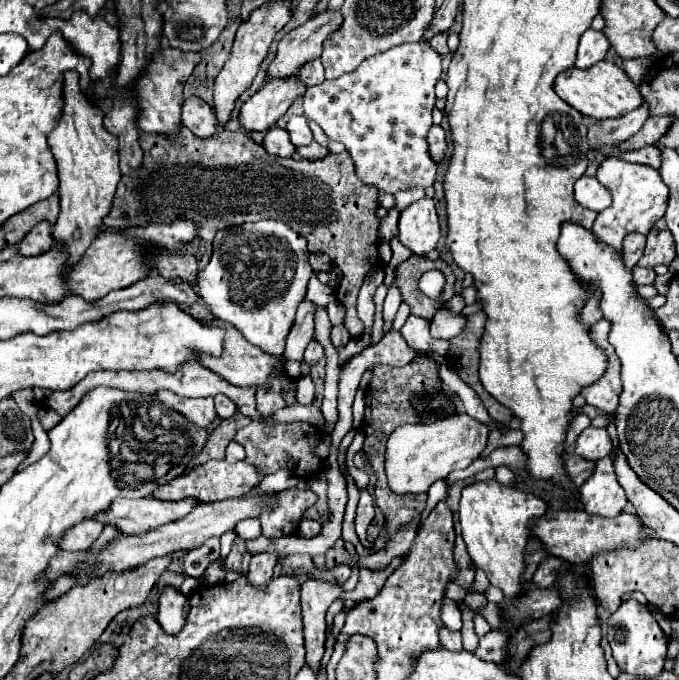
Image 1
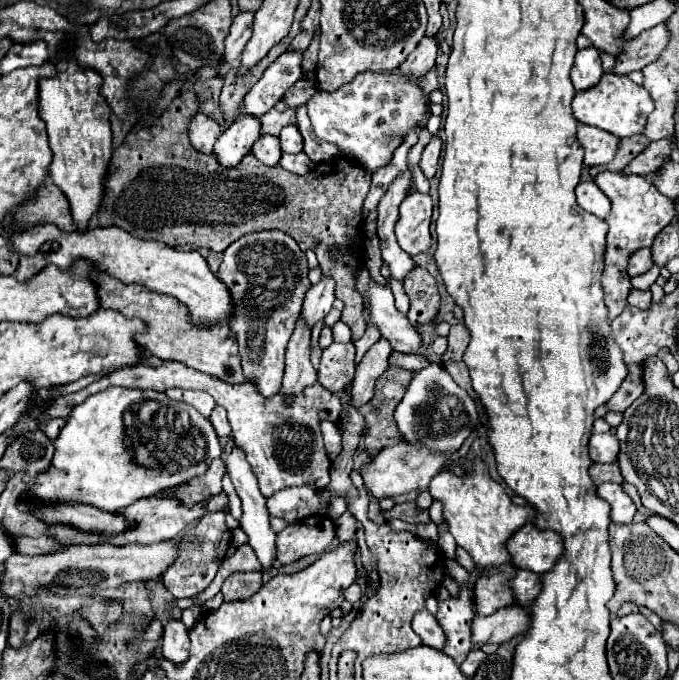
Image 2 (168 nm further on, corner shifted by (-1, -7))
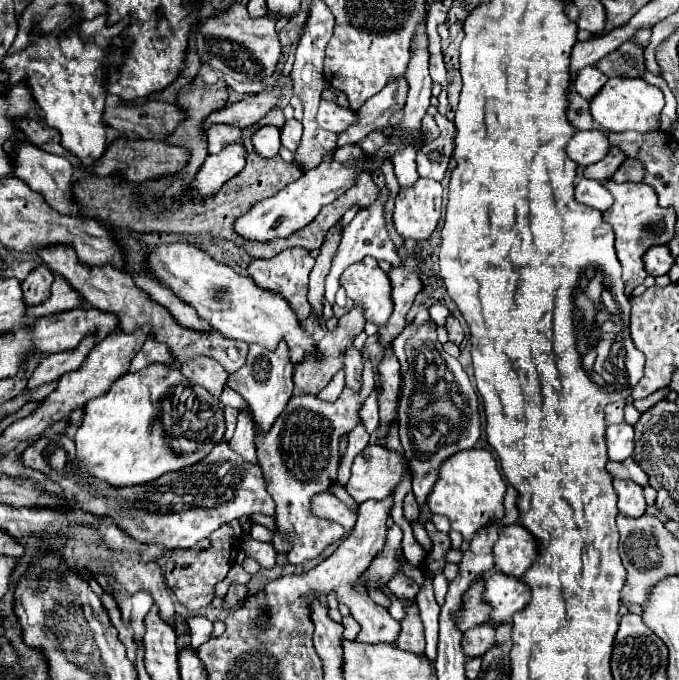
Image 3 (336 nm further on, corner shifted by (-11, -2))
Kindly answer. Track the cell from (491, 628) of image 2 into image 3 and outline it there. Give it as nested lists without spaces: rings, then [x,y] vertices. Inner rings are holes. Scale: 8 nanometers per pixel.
[[[483,623],[479,627],[473,627],[471,631],[465,631],[463,639],[461,639],[465,657],[469,657],[469,659],[481,657],[495,643],[495,633],[497,633],[497,627],[493,623]]]

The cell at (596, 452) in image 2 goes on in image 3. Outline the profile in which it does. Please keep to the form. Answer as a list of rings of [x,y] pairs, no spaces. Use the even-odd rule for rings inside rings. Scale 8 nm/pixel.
[[[627,423],[609,425],[607,427],[607,449],[609,449],[609,461],[625,461],[635,447],[633,439],[633,427]]]

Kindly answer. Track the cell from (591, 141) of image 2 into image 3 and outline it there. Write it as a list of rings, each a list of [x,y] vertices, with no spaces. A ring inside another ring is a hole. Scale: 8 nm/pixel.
[[[601,129],[577,131],[573,139],[567,143],[567,157],[581,167],[597,163],[599,159],[603,159],[603,155],[607,155],[607,151],[609,143]]]

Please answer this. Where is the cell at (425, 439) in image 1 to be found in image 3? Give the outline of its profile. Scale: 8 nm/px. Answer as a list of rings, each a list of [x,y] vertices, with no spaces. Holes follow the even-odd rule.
[[[369,443],[355,457],[351,467],[351,477],[345,489],[349,497],[355,499],[357,503],[363,503],[367,499],[381,501],[395,491],[405,471],[409,469],[399,453]]]

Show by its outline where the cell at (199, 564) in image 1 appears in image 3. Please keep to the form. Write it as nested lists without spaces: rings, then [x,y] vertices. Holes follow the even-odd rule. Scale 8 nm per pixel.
[[[231,521],[191,549],[173,549],[171,557],[165,563],[165,583],[181,605],[185,605],[189,611],[199,611],[215,599],[215,585],[227,577],[231,561],[235,561],[241,547],[241,539],[243,533],[239,521]]]

